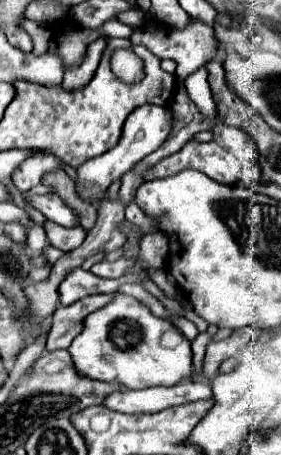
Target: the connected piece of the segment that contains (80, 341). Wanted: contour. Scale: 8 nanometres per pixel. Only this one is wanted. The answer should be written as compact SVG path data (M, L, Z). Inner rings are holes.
M115 292L115 298L107 306L85 318L85 326L69 346L69 352L83 376L119 382L129 390L173 386L191 376L191 342L173 322L153 316L145 304L121 292ZM167 336L173 340L167 340Z

